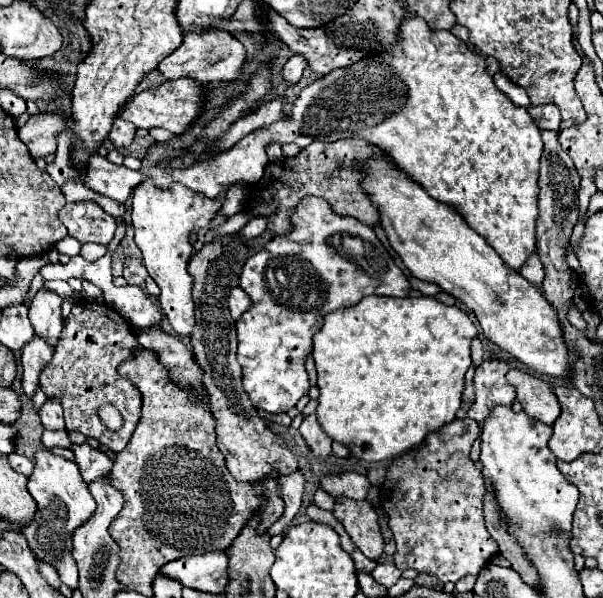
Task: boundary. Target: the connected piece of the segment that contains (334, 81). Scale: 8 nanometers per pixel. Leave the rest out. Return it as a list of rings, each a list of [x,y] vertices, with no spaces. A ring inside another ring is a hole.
[[[413,16],[407,18],[401,26],[401,40],[397,48],[383,50],[377,56],[365,58],[353,66],[333,70],[325,78],[315,80],[295,100],[295,106],[287,120],[275,122],[269,128],[251,132],[243,140],[239,140],[233,148],[225,150],[221,158],[207,160],[197,166],[189,166],[189,170],[177,170],[173,174],[163,174],[161,170],[149,168],[149,172],[135,172],[125,166],[111,164],[101,154],[93,152],[85,168],[77,168],[73,164],[73,152],[77,146],[79,136],[73,130],[65,128],[57,134],[57,154],[55,160],[47,166],[47,174],[59,184],[67,182],[81,182],[87,188],[109,196],[117,202],[125,202],[135,186],[145,182],[145,178],[153,178],[159,186],[169,186],[173,182],[181,182],[191,190],[201,190],[215,198],[221,190],[229,188],[235,182],[257,184],[263,176],[261,166],[265,170],[269,158],[265,146],[269,142],[289,144],[295,142],[301,148],[307,148],[311,142],[335,142],[339,138],[363,138],[369,144],[379,146],[383,152],[393,156],[393,162],[407,172],[417,184],[421,184],[435,200],[455,206],[463,218],[467,218],[469,226],[479,232],[493,250],[503,258],[503,262],[513,268],[521,270],[527,258],[535,252],[535,226],[539,216],[539,158],[543,152],[541,130],[529,116],[527,108],[515,106],[501,90],[495,88],[493,78],[485,70],[485,60],[471,52],[465,42],[455,38],[447,30],[429,32],[429,26],[423,18]]]

